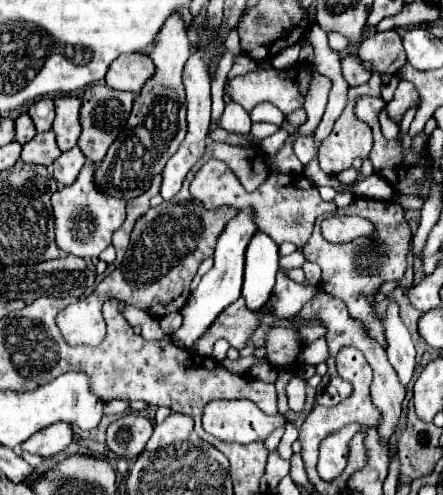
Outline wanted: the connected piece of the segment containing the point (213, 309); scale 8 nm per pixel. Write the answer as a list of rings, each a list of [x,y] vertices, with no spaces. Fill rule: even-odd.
[[[241,208],[237,212],[237,216],[231,218],[231,222],[227,222],[227,226],[223,228],[223,234],[219,236],[217,248],[215,248],[215,266],[201,278],[197,290],[193,292],[193,298],[189,298],[189,302],[181,310],[183,326],[173,334],[173,338],[179,346],[183,346],[183,348],[193,346],[193,342],[207,332],[207,328],[219,316],[219,312],[225,310],[229,304],[233,304],[241,296],[245,250],[247,250],[249,240],[257,232],[253,216],[255,216],[253,208]]]

